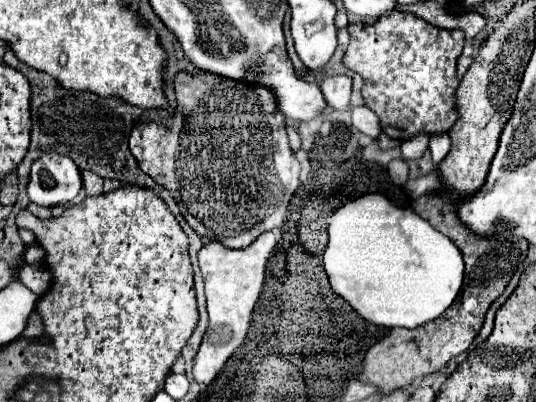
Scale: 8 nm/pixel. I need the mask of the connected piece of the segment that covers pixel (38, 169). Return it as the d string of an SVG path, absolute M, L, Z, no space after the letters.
M44 152L30 170L28 196L40 206L68 204L82 188L82 176L72 158Z

